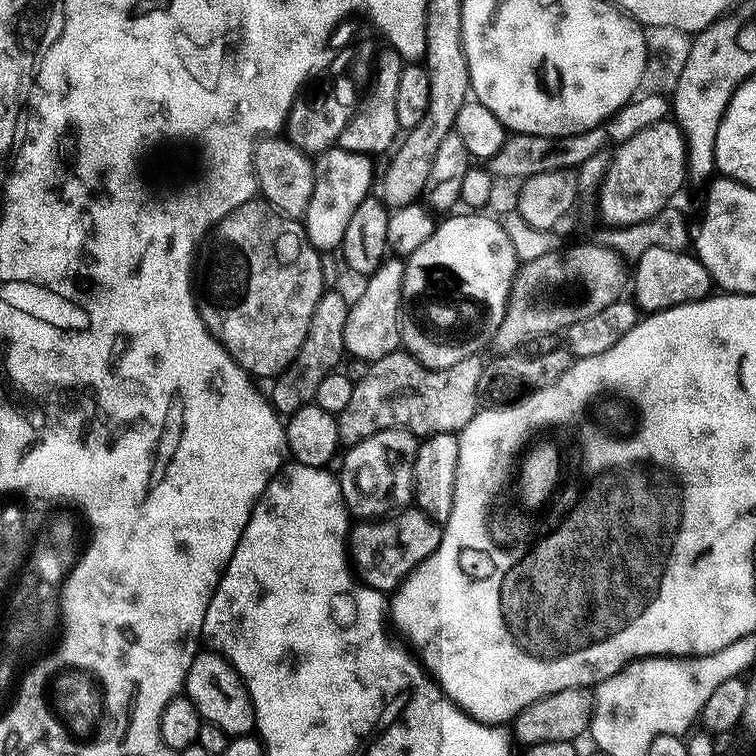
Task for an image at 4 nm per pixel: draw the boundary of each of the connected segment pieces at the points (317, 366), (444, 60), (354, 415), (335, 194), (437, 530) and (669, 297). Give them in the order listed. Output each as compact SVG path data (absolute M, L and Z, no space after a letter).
M326 290L318 298L318 304L314 306L314 314L310 318L306 342L302 342L302 350L298 350L292 365L275 377L273 384L276 385L270 391L270 403L281 414L291 414L302 406L313 403L322 378L337 371L345 359L344 331L350 304L347 299L344 301L342 293L336 291L340 290Z
M426 48L422 62L430 81L426 114L418 126L403 135L393 151L395 154L384 172L381 184L380 181L378 184L379 199L390 210L406 207L421 197L436 151L445 136L455 127L456 114L470 92L469 68L456 68L456 64L468 64L464 53L461 56L432 56L432 48Z
M397 350L386 354L386 358L371 361L365 377L354 383L354 394L350 394L346 410L336 416L341 445L357 444L387 428L409 428L418 438L439 432L459 434L478 411L478 378L482 378L485 365L485 361L480 359L479 355L474 355L462 358L462 362L454 362L454 366L449 368L427 368L419 364L407 350Z
M333 146L315 157L313 190L302 217L302 230L317 252L323 254L339 249L354 210L358 210L361 202L373 191L372 164L368 160L371 159L367 155L347 152L339 146Z
M415 506L397 510L383 518L364 518L351 525L346 552L351 567L361 584L385 594L391 594L442 542L441 525L435 524L425 512Z
M651 248L642 253L635 264L636 276L634 272L630 280L630 292L633 292L631 295L634 297L637 309L644 314L661 312L695 300L703 300L714 288L702 262L687 251L675 252L674 250Z

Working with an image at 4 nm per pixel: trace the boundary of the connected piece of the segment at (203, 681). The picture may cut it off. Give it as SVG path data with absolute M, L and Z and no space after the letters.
M197 651L194 662L186 674L183 691L194 702L201 721L222 726L229 737L246 736L255 729L255 708L252 705L248 688L238 674L238 670L219 652Z

